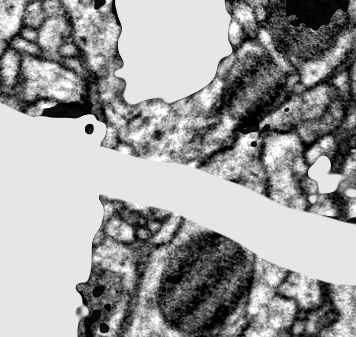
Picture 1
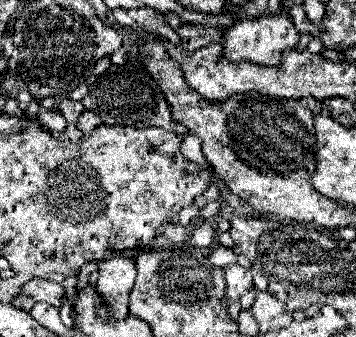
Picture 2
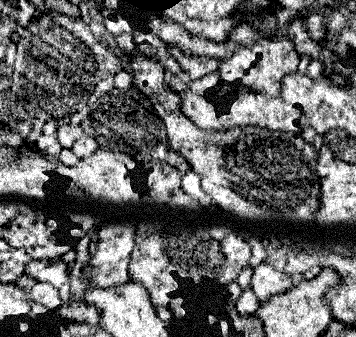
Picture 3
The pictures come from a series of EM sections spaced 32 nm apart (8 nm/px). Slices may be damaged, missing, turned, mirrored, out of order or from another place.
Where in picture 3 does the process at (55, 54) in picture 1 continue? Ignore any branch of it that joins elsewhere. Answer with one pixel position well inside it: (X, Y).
(48, 270)

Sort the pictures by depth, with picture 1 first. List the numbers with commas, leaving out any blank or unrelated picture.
1, 3, 2

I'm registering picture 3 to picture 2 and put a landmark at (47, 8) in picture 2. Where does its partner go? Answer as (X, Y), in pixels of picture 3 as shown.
(47, 28)

